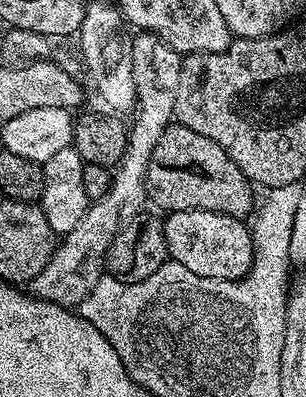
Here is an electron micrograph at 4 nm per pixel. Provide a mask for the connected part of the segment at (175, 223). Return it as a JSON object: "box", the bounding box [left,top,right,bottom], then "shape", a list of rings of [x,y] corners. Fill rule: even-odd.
{"box":[163,208,253,282],"shape":[[[186,208],[166,213],[163,233],[167,255],[174,263],[193,270],[201,278],[239,282],[250,273],[253,242],[250,227],[237,216],[226,216],[204,208]]]}

